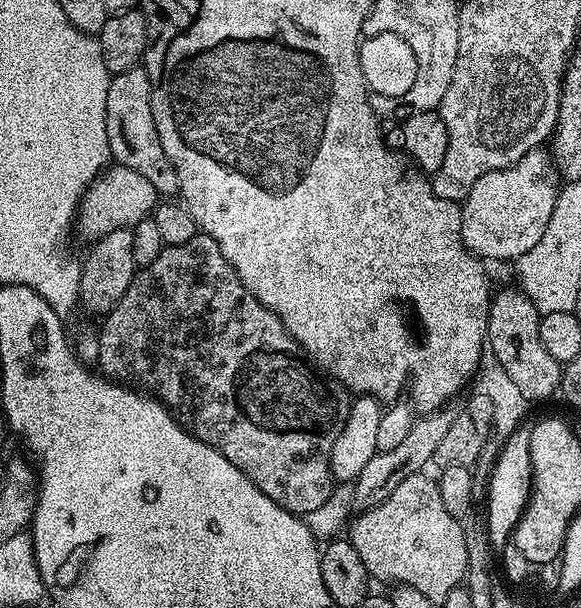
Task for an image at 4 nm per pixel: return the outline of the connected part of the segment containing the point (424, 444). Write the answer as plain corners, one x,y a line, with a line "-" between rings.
444,406
435,412
420,415
416,419
415,425
409,430
409,434
405,434
405,439
394,450
376,452
373,458
369,458
365,470
361,470
361,474
354,481
354,507
366,510
377,506
381,502
385,502
385,498
389,498
389,494
393,494
393,490
397,490
397,486
401,486
401,482
405,482
405,478
422,473
426,469
423,467
434,461
437,445
444,440
449,426
453,426
455,413
454,407

